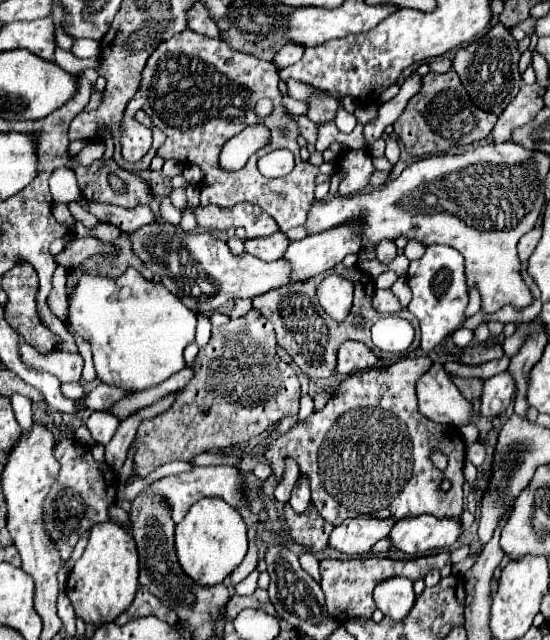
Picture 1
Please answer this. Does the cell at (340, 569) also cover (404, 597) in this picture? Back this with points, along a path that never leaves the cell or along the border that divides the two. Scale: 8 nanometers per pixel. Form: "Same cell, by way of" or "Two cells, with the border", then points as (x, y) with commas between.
Two cells, with the border (377, 609), (373, 593), (378, 584), (385, 583), (389, 579), (395, 579), (399, 577), (409, 578), (413, 581)

